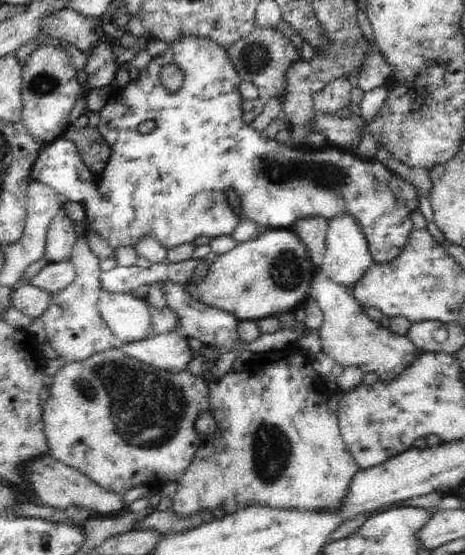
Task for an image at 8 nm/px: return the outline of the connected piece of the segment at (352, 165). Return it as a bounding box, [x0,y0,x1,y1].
[32,37,418,263]

